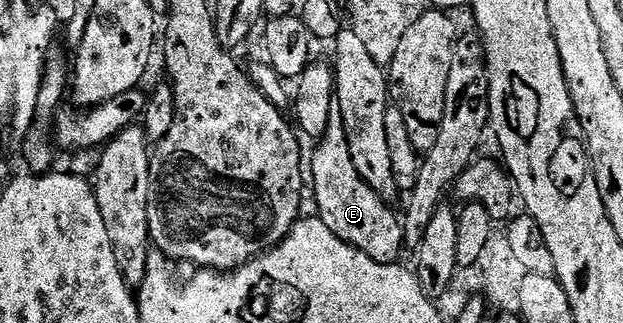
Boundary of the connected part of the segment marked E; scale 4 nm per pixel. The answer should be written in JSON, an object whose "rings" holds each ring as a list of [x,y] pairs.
{"rings":[[[336,107],[331,111],[329,126],[324,135],[316,142],[317,150],[313,153],[313,197],[317,200],[316,216],[339,239],[348,245],[353,245],[360,253],[365,253],[375,263],[391,265],[395,263],[395,255],[403,255],[405,245],[405,230],[400,216],[397,217],[387,207],[386,198],[380,197],[375,201],[377,194],[366,181],[355,171],[355,163],[351,163],[351,147],[347,147],[347,135],[343,127],[343,111]]]}

